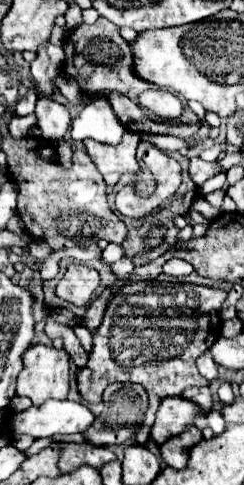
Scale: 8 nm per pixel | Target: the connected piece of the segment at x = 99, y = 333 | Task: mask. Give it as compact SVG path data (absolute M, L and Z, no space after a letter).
M161 285L161 287L147 287L143 293L127 293L129 287L123 287L121 293L117 293L103 317L103 325L93 333L93 353L89 357L89 363L79 369L77 373L77 387L81 399L87 403L101 401L101 395L107 385L111 383L139 383L149 395L149 413L145 419L153 417L161 399L169 395L181 395L187 387L205 387L209 381L199 375L195 367L195 359L203 355L219 337L221 321L217 317L217 309L225 301L227 293L221 289L201 287L201 285Z

